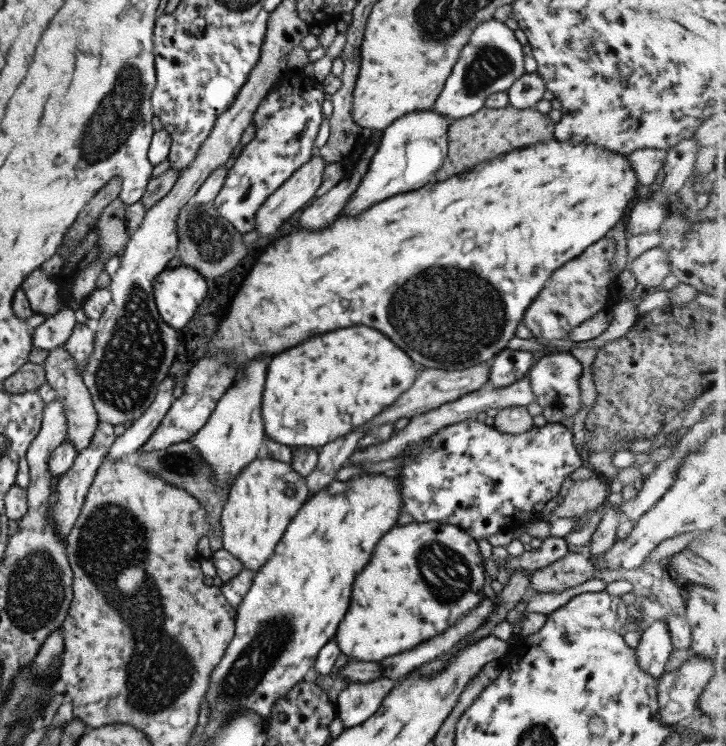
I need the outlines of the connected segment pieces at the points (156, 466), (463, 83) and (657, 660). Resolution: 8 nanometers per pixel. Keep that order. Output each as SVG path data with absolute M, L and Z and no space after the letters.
M187 441L171 444L171 446L167 446L167 448L162 448L161 450L151 450L149 452L139 451L137 465L147 474L156 476L167 484L175 488L182 488L185 492L189 492L191 496L195 496L195 499L199 501L199 505L203 506L203 511L207 513L206 519L209 525L207 535L210 554L212 555L216 550L222 548L220 513L226 502L229 492L228 488L234 478L228 484L220 484L220 486L210 482L208 479L210 468Z
M491 19L477 24L469 40L459 51L441 92L433 101L431 109L446 116L449 121L460 119L483 107L483 101L490 94L506 91L523 73L523 52L513 31L505 24Z
M654 621L640 632L640 638L634 648L637 666L657 679L663 674L665 661L673 648L666 622Z

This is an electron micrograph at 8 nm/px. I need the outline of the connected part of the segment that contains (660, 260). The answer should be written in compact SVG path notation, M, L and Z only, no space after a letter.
M658 246L644 250L631 261L629 272L647 290L658 289L661 280L670 274L667 253Z

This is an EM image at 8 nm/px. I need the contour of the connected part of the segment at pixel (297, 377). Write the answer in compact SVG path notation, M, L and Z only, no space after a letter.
M341 328L315 336L295 348L289 348L267 364L260 404L260 415L264 427L264 437L275 444L289 448L303 447L318 450L325 444L333 442L355 431L363 423L370 421L383 412L397 398L411 387L415 381L418 365L407 358L391 340L373 328Z

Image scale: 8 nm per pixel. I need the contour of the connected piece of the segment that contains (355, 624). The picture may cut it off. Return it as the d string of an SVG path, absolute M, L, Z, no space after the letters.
M412 521L391 527L353 582L349 608L335 634L341 654L350 661L377 662L454 626L484 597L480 555L476 540L452 524Z

